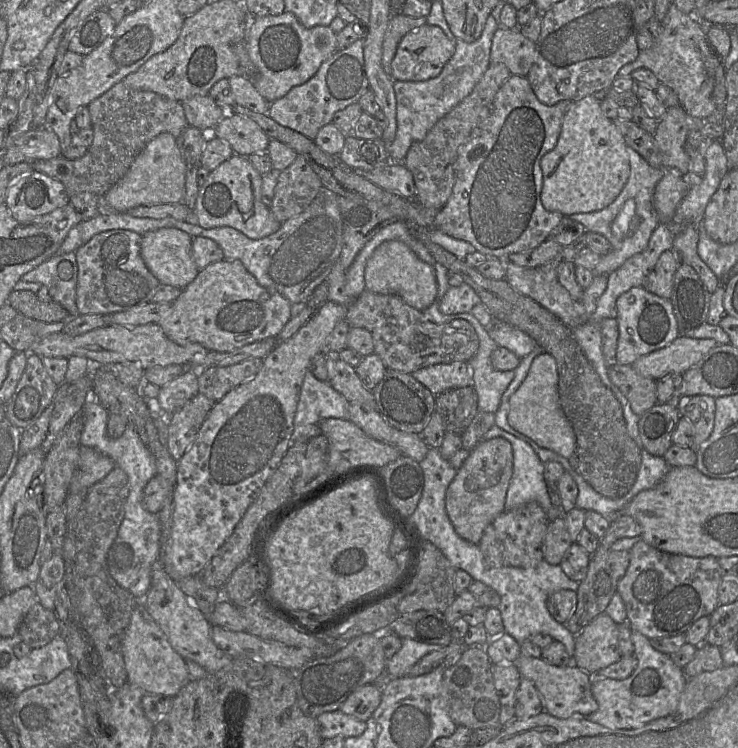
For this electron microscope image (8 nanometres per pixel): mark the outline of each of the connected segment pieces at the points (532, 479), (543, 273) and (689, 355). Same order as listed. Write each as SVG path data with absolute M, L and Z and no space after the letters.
M494 425L484 435L484 440L502 437L511 443L513 449L513 475L510 481L509 489L506 497L505 511L515 510L528 502L537 502L546 512L549 521L557 517L563 517L563 510L561 507L554 506L551 502L548 484L544 479L544 463L540 460L537 453L528 443L516 438L500 427Z
M509 260L501 261L504 262L506 269L505 280L515 291L533 299L554 314L570 329L578 328L590 320L591 315L595 311L597 301L605 292L608 284L609 275L594 276L591 285L584 289L583 297L580 300L576 300L572 298L569 292L559 283L556 276L556 266L552 266L552 263L547 263L536 268L527 268L517 266Z
M680 334L672 343L639 357L631 365L640 375L655 381L669 374L683 374L719 345L713 339Z

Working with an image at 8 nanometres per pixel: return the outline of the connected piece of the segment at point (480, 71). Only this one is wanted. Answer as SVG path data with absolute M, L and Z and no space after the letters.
M489 15L481 36L476 41L467 43L455 39L455 53L437 77L425 81L394 80L397 132L395 139L387 147L391 162L402 163L409 148L415 142L423 140L438 120L472 92L490 65L491 43L497 28L497 21Z

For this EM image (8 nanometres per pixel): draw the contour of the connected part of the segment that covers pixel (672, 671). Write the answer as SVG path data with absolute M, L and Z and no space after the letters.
M634 630L631 633L631 639L634 645L634 656L637 659L637 666L632 674L623 680L611 678L595 680L591 686L592 695L598 704L598 709L586 718L610 729L638 728L673 713L678 707L688 680L684 670L673 662L670 655L657 651L649 638Z

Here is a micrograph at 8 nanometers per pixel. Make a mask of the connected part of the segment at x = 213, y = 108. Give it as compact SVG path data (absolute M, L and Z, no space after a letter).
M208 95L195 96L180 103L188 125L203 132L211 132L227 112L217 106Z

